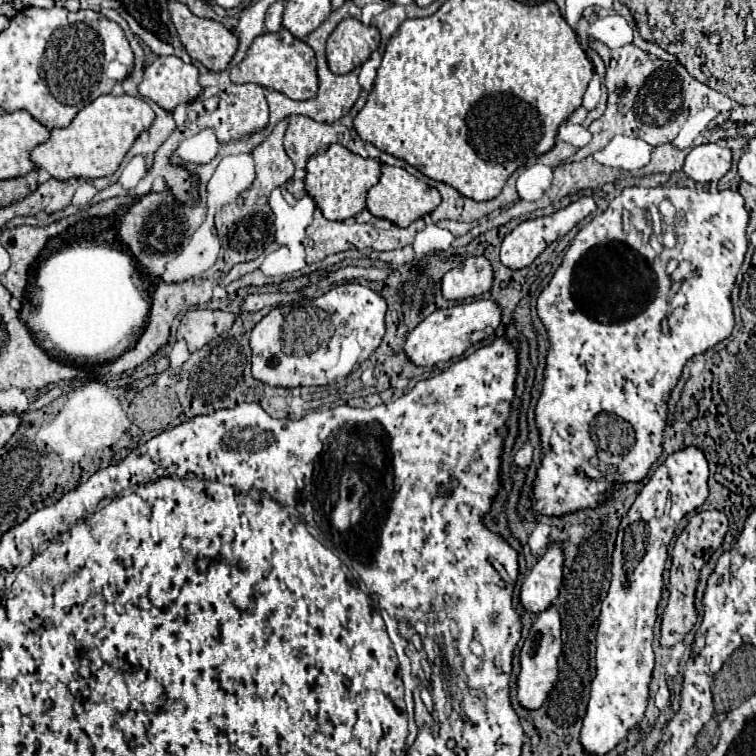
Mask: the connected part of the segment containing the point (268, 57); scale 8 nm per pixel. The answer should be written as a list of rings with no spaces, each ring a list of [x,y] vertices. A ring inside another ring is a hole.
[[[280,29],[276,33],[264,33],[256,37],[236,67],[230,69],[232,83],[256,83],[268,89],[280,91],[290,99],[304,101],[316,95],[318,91],[318,77],[316,77],[316,59],[314,51],[300,39],[296,39],[290,31]]]

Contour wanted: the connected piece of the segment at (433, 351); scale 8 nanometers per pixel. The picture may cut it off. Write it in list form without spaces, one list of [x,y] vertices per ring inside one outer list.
[[[476,299],[470,303],[458,303],[448,309],[438,309],[432,315],[428,315],[406,339],[404,351],[408,359],[414,365],[436,365],[440,361],[450,361],[454,357],[460,357],[466,349],[472,347],[472,333],[474,331],[494,331],[502,321],[502,309],[500,305],[490,299]]]

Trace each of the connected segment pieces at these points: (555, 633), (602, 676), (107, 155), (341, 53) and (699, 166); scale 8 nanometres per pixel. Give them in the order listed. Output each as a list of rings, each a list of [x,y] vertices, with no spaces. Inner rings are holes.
[[[550,605],[546,611],[538,613],[524,645],[520,651],[520,675],[518,675],[518,701],[522,707],[538,709],[548,691],[554,687],[554,681],[558,679],[558,657],[562,653],[562,623],[560,613],[554,605]]]
[[[696,445],[682,447],[656,469],[632,503],[616,537],[612,583],[596,633],[596,677],[592,681],[588,711],[580,741],[590,755],[608,753],[642,719],[648,683],[654,669],[652,627],[662,593],[662,571],[670,539],[686,513],[696,511],[708,497],[708,461]]]
[[[100,95],[90,105],[80,109],[72,123],[62,129],[52,129],[48,141],[32,149],[30,159],[38,169],[48,171],[54,179],[96,179],[112,175],[134,139],[152,125],[154,111],[140,97],[130,95]]]
[[[344,19],[332,31],[326,43],[328,69],[332,73],[348,73],[362,65],[380,43],[380,33],[372,25],[362,25],[358,19]]]
[[[706,143],[694,147],[688,153],[682,171],[698,183],[712,183],[712,181],[720,181],[730,171],[730,163],[732,161],[728,147]]]

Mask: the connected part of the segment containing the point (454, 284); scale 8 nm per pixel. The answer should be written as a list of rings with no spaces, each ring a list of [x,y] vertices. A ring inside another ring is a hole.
[[[468,257],[460,267],[454,267],[442,277],[442,295],[452,301],[484,295],[492,289],[494,269],[488,257]]]

